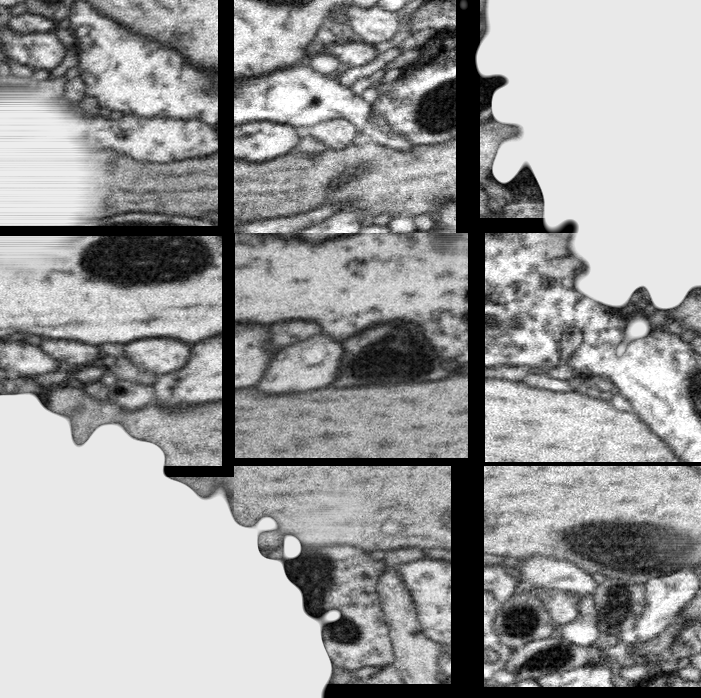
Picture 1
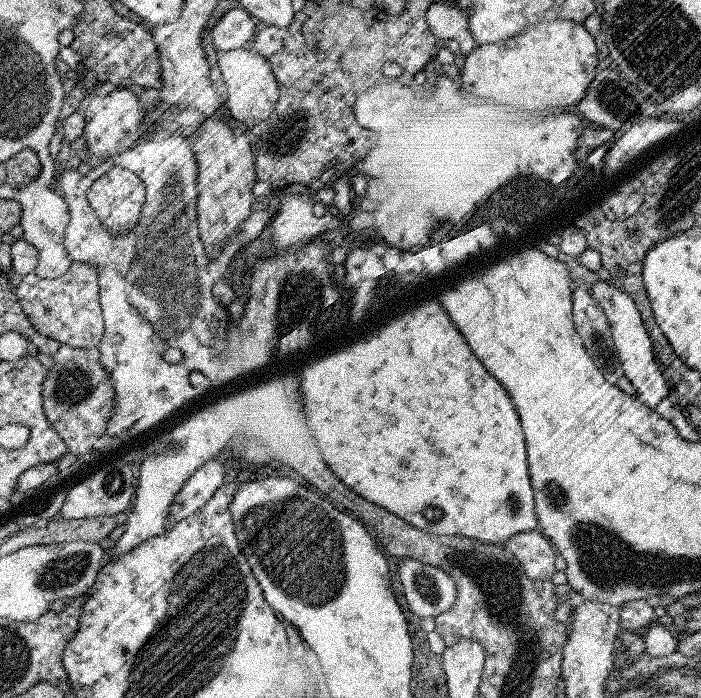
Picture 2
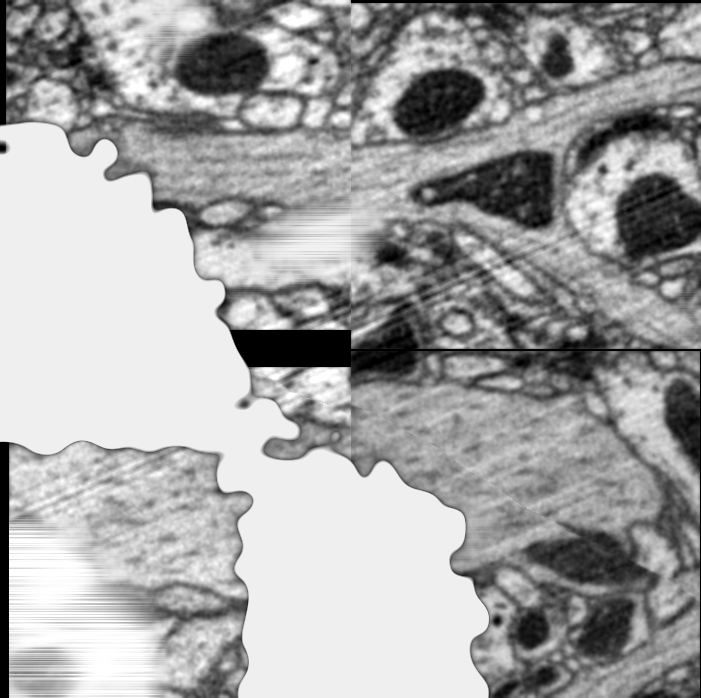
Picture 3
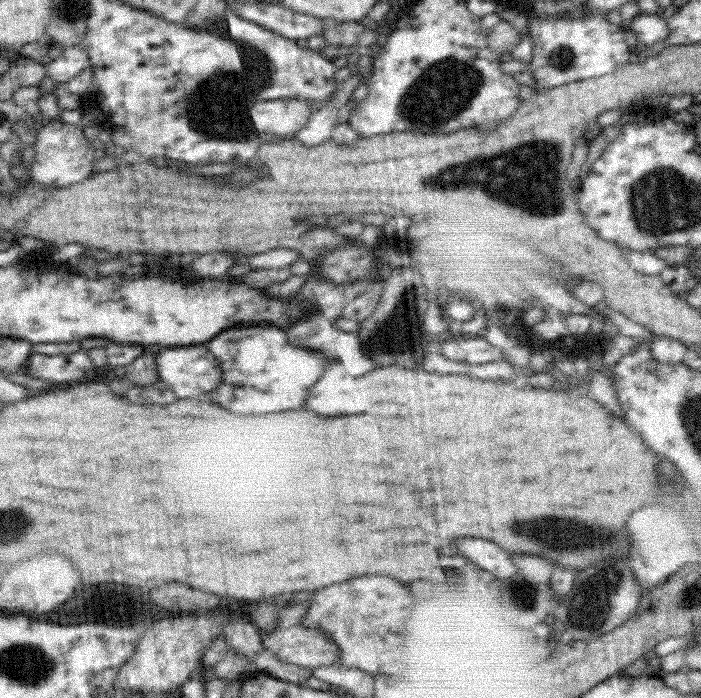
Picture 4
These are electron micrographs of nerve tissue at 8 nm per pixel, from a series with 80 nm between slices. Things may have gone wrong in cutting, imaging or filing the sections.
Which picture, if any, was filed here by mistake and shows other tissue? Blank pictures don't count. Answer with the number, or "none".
2

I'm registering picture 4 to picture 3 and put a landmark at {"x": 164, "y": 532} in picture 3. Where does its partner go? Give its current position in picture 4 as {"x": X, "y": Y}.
{"x": 148, "y": 525}

